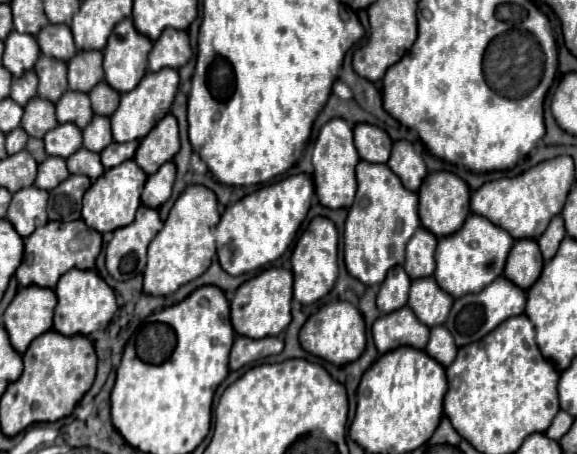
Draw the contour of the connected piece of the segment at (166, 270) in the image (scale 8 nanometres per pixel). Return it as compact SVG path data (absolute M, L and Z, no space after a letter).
M201 184L187 186L173 204L163 230L149 244L149 254L147 254L149 260L145 268L143 290L153 296L165 296L175 292L179 286L201 276L209 268L217 250L215 248L217 222L219 222L219 210L217 210L215 192Z

